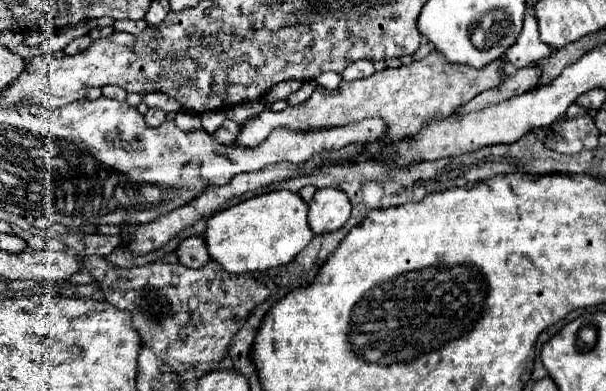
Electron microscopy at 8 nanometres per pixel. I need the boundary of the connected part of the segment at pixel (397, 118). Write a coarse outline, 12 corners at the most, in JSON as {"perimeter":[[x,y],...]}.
{"perimeter":[[433,50],[411,66],[317,86],[301,106],[247,120],[235,144],[275,128],[383,118],[391,140],[503,82]]}

